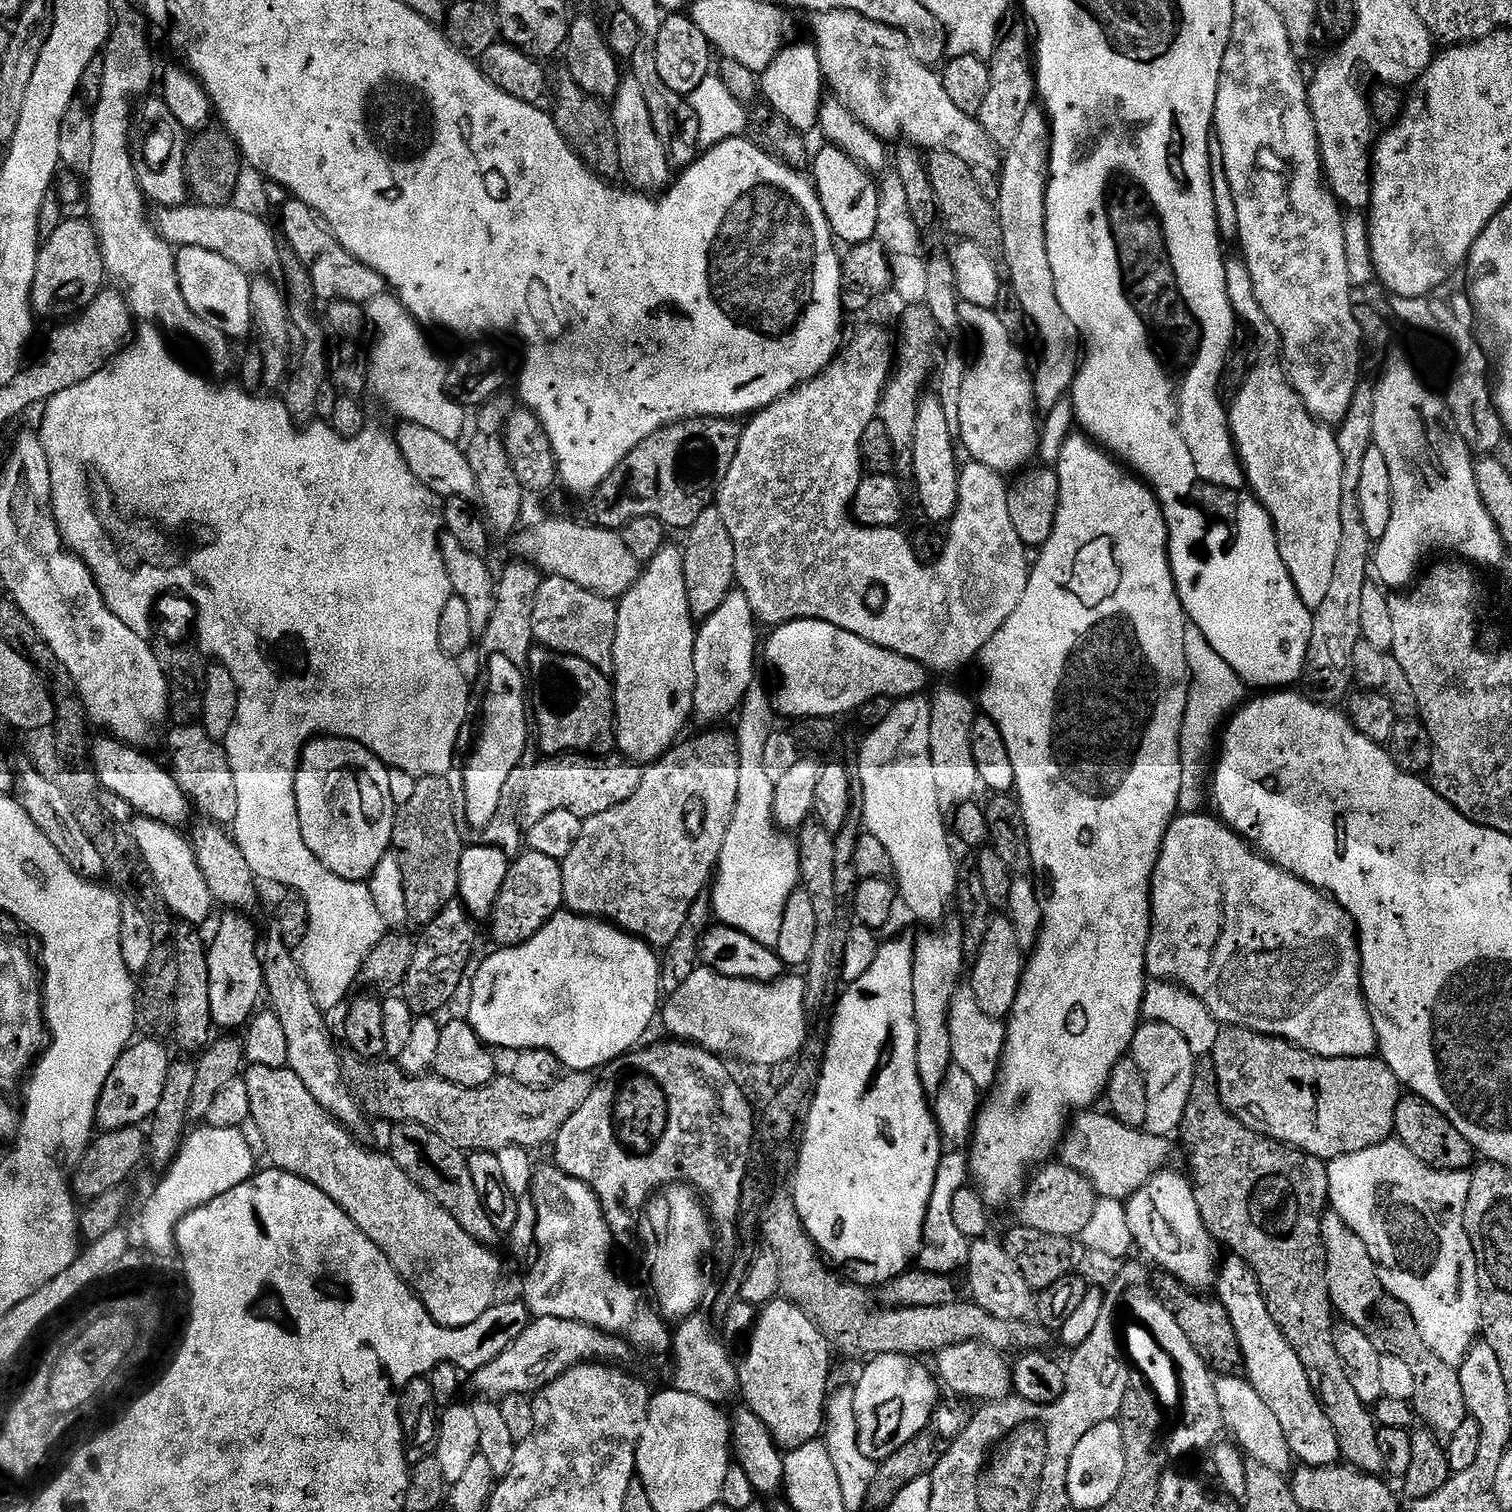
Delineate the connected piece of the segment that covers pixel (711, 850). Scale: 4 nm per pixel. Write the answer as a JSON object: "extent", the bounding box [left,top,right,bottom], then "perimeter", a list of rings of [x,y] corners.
{"extent":[562,731,740,950],"perimeter":[[[731,731],[706,732],[696,736],[693,740],[681,739],[672,745],[659,760],[647,765],[642,774],[642,782],[626,802],[618,806],[610,806],[610,810],[602,810],[602,814],[594,814],[584,820],[582,834],[578,834],[578,842],[574,842],[574,850],[566,854],[562,862],[562,894],[564,895],[564,908],[576,912],[580,916],[594,916],[615,924],[623,932],[645,940],[651,948],[663,950],[678,938],[686,926],[686,918],[690,914],[690,906],[700,896],[705,895],[710,881],[720,862],[722,842],[726,842],[726,834],[730,830],[730,818],[734,818],[734,806],[738,802],[738,762],[740,751],[736,745],[736,737]]]}

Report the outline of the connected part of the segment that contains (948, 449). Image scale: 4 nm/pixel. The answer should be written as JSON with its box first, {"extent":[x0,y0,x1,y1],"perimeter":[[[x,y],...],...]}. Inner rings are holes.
{"extent":[911,394,962,525],"perimeter":[[[936,394],[925,395],[918,408],[918,427],[914,430],[911,479],[916,480],[921,510],[936,524],[943,525],[951,521],[960,501],[962,464],[961,461],[956,461],[956,448],[958,452],[958,444],[950,434],[942,402]]]}

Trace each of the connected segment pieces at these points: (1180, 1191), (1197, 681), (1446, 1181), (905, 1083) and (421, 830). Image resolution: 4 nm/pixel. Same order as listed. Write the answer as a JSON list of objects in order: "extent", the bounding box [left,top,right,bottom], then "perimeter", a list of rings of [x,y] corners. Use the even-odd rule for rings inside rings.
[{"extent":[1126,1170,1218,1290],"perimeter":[[[1161,1170],[1126,1201],[1126,1222],[1130,1222],[1133,1245],[1141,1248],[1159,1271],[1170,1273],[1193,1290],[1208,1290],[1216,1283],[1218,1241],[1202,1222],[1191,1179],[1180,1172]]]},{"extent":[1179,622,1246,814],"perimeter":[[[1191,622],[1186,626],[1186,666],[1188,667],[1188,701],[1186,702],[1186,714],[1182,722],[1182,734],[1180,735],[1180,761],[1182,762],[1182,790],[1180,791],[1180,807],[1179,811],[1184,814],[1196,814],[1201,811],[1200,808],[1206,804],[1206,769],[1210,764],[1210,756],[1208,760],[1208,751],[1213,751],[1214,737],[1223,729],[1227,719],[1243,705],[1246,699],[1246,685],[1244,679],[1237,674],[1230,662],[1226,662],[1222,658],[1222,654],[1218,654],[1218,650],[1214,650],[1214,646],[1210,646],[1210,642],[1206,642],[1206,634],[1202,634],[1202,630],[1198,630],[1198,626],[1194,626]]]},{"extent":[1327,1138,1482,1369],"perimeter":[[[1395,1138],[1383,1140],[1378,1146],[1370,1146],[1366,1150],[1358,1150],[1354,1154],[1346,1154],[1329,1160],[1327,1166],[1328,1199],[1331,1211],[1341,1216],[1346,1222],[1346,1226],[1350,1226],[1350,1230],[1354,1230],[1354,1234],[1358,1234],[1358,1238],[1362,1238],[1362,1242],[1366,1242],[1366,1246],[1370,1250],[1370,1258],[1374,1262],[1382,1286],[1394,1298],[1398,1298],[1398,1302],[1402,1302],[1406,1306],[1406,1310],[1410,1310],[1410,1314],[1418,1326],[1418,1334],[1422,1334],[1422,1342],[1426,1342],[1426,1346],[1430,1346],[1430,1350],[1434,1350],[1434,1354],[1438,1354],[1438,1358],[1442,1358],[1442,1362],[1446,1362],[1452,1368],[1459,1369],[1465,1354],[1470,1351],[1473,1344],[1477,1343],[1482,1332],[1480,1327],[1478,1262],[1474,1254],[1474,1246],[1466,1234],[1466,1226],[1464,1225],[1464,1211],[1466,1210],[1466,1198],[1470,1194],[1471,1175],[1468,1172],[1439,1172],[1434,1170],[1423,1164],[1418,1158],[1414,1158],[1414,1154],[1410,1154],[1410,1150],[1406,1150],[1404,1143]]]},{"extent":[790,936,942,1286],"perimeter":[[[900,936],[897,940],[884,940],[880,945],[878,954],[874,958],[874,966],[870,966],[870,970],[866,970],[866,974],[862,974],[862,978],[858,978],[858,982],[847,985],[839,993],[838,999],[834,1005],[834,1013],[832,1016],[832,1024],[830,1023],[830,1031],[827,1033],[827,1048],[825,1050],[824,1064],[821,1066],[820,1081],[817,1082],[817,1090],[813,1098],[813,1104],[810,1106],[810,1112],[806,1123],[802,1128],[802,1135],[798,1143],[798,1155],[795,1157],[794,1169],[796,1168],[796,1181],[793,1182],[792,1188],[790,1187],[790,1195],[792,1200],[796,1204],[798,1214],[802,1218],[804,1223],[804,1231],[810,1234],[810,1238],[816,1247],[820,1249],[821,1253],[833,1265],[844,1264],[843,1271],[846,1273],[847,1279],[851,1280],[853,1284],[859,1284],[861,1286],[883,1286],[892,1279],[893,1276],[900,1275],[901,1272],[905,1271],[909,1267],[908,1260],[915,1261],[921,1252],[921,1248],[925,1242],[924,1235],[924,1223],[926,1222],[927,1206],[930,1202],[931,1195],[934,1191],[934,1180],[935,1175],[938,1173],[939,1160],[942,1155],[942,1137],[940,1135],[939,1126],[936,1124],[936,1115],[933,1112],[933,1105],[930,1103],[929,1093],[925,1092],[922,1086],[922,1078],[918,1078],[918,1066],[916,1065],[916,1059],[918,1058],[918,1026],[916,1025],[916,1019],[914,1018],[914,954],[916,949],[913,941],[907,940],[906,937]]]},{"extent":[392,776,466,926],"perimeter":[[[421,776],[414,786],[410,802],[399,805],[392,831],[392,848],[402,866],[402,882],[406,882],[406,910],[409,921],[423,926],[431,922],[448,904],[457,899],[460,891],[460,859],[466,847],[465,837],[460,836],[451,804],[452,784],[443,776]]]}]

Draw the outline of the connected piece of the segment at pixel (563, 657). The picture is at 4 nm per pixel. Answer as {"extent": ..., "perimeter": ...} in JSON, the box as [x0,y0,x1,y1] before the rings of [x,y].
{"extent":[526,646,616,755],"perimeter":[[[543,646],[532,649],[526,668],[530,673],[530,704],[536,707],[534,732],[540,735],[543,755],[607,753],[604,751],[608,744],[610,748],[616,727],[613,681],[590,662]]]}

